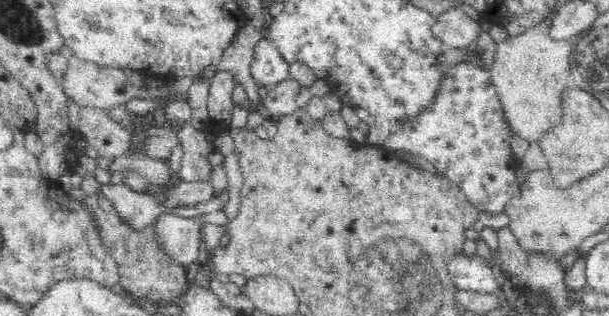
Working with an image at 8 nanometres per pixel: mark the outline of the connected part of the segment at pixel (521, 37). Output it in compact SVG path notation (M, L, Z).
M529 31L500 41L494 63L489 67L493 84L514 133L524 139L537 139L547 127L563 117L563 92L572 85L571 39L553 39L549 33Z

